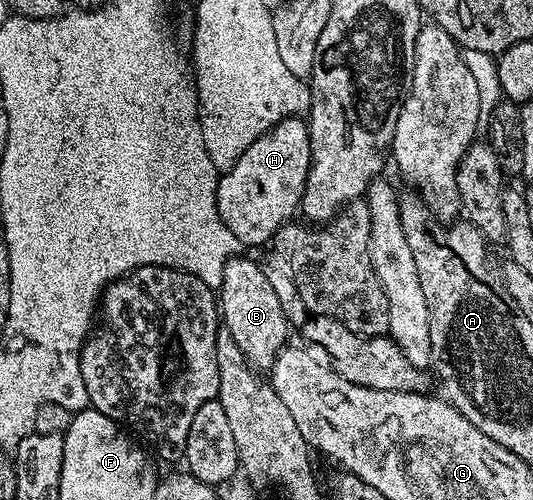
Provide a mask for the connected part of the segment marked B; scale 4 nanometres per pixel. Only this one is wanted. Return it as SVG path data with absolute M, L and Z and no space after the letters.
M242 254L235 255L224 266L220 285L220 320L255 370L268 370L274 365L278 353L287 347L286 335L292 332L268 278L264 278L259 261L245 260Z

